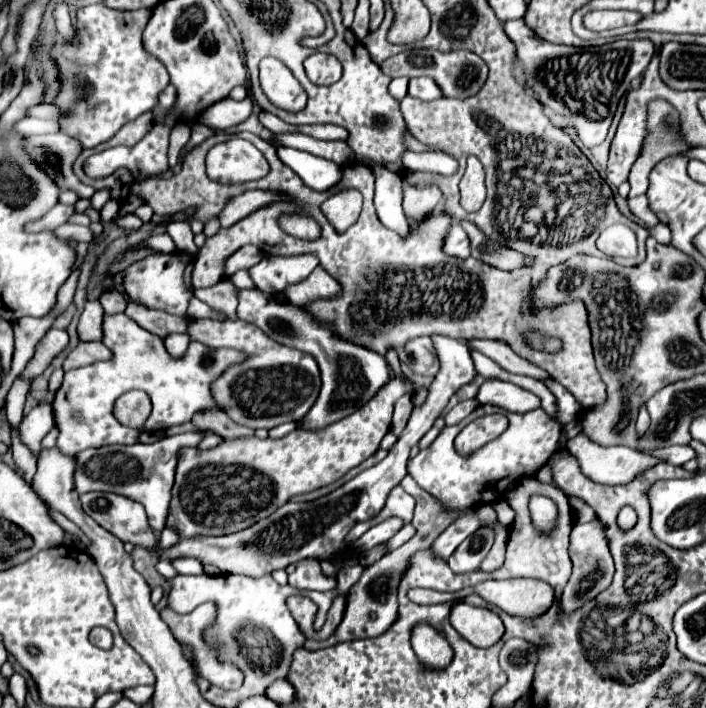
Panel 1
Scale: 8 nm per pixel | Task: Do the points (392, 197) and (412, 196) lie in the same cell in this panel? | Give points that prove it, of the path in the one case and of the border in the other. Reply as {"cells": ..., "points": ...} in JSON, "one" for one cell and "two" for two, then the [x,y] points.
{"cells":"two","points":[[404,183],[402,205],[410,231]]}

